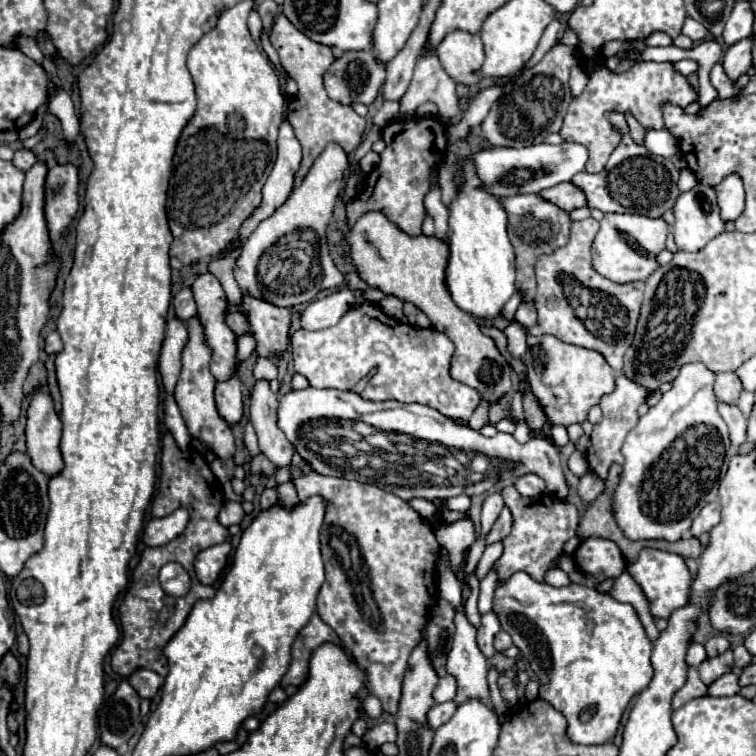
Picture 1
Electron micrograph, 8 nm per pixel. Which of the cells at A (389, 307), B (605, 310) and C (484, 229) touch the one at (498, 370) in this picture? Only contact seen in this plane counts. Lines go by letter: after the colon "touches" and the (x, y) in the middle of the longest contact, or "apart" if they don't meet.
A: touches (395, 296)
B: apart
C: touches (449, 291)

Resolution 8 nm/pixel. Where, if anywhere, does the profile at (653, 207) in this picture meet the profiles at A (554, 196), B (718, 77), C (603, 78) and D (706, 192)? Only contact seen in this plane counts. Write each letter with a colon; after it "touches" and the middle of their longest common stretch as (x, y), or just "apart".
A: touches (581, 191)
B: apart
C: touches (606, 162)
D: touches (676, 200)

